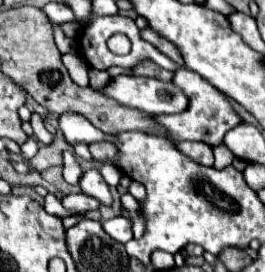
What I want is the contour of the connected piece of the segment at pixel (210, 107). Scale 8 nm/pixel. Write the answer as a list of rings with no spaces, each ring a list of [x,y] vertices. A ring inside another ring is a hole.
[[[181,67],[175,75],[173,75],[173,85],[179,87],[185,97],[189,99],[189,105],[185,111],[175,113],[175,115],[153,115],[153,121],[157,123],[161,131],[151,131],[151,135],[161,137],[169,143],[179,143],[179,141],[203,141],[211,147],[219,145],[223,141],[223,135],[235,127],[237,123],[241,123],[241,117],[233,111],[233,107],[229,105],[229,101],[225,99],[223,93],[219,93],[211,83],[207,83],[201,75],[195,75],[195,71],[189,71],[185,67]]]

